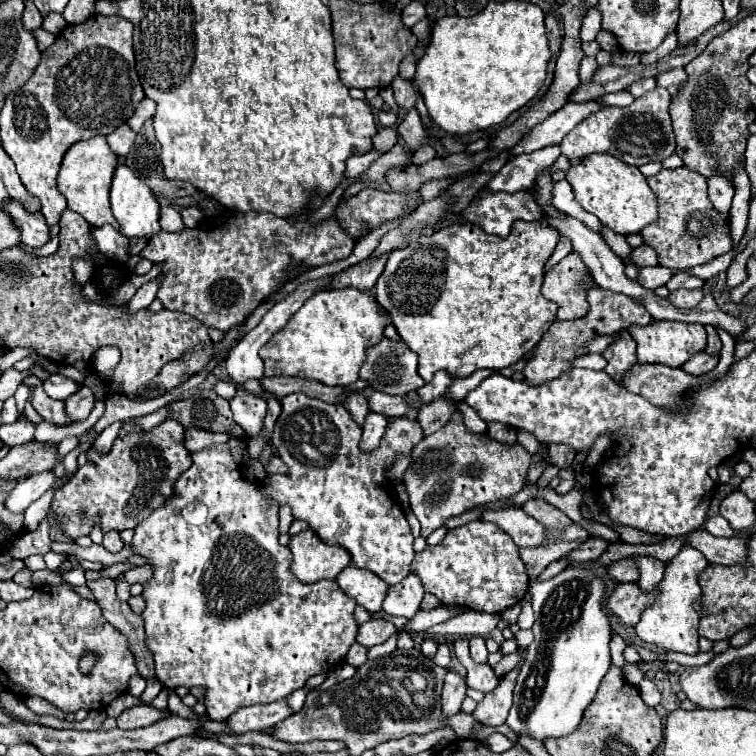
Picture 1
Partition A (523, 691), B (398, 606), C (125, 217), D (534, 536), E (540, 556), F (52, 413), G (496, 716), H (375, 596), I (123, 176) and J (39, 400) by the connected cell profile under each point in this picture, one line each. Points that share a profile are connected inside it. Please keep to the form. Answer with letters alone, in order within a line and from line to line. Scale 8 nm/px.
A
B
C I
D
E
F J
G
H

